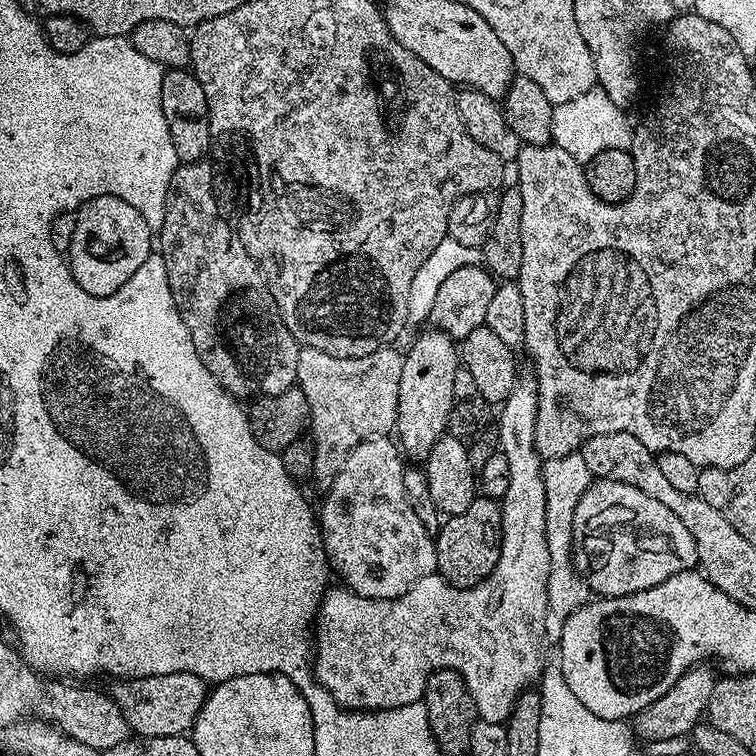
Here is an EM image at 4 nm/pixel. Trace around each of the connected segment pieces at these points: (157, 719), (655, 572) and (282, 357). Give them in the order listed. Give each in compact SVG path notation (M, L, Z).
M161 672L154 676L143 676L140 680L120 678L110 688L114 702L122 710L129 729L140 738L174 734L183 736L191 729L196 715L202 710L210 688L200 676L189 672Z
M596 480L582 494L572 523L572 565L597 597L650 590L674 574L695 569L697 564L690 530L650 494L613 480Z
M205 158L189 164L180 164L176 173L170 178L170 186L166 192L165 221L162 222L158 231L158 252L160 248L160 256L164 259L162 276L163 279L170 282L170 294L174 294L174 306L178 306L178 314L182 318L182 322L186 322L186 330L190 330L190 338L194 342L194 350L198 354L198 358L202 358L206 370L210 370L210 374L214 374L216 381L229 394L237 398L245 398L244 396L259 398L282 394L282 390L291 388L296 384L298 358L302 346L294 338L294 334L290 334L290 330L286 330L286 326L282 322L282 314L268 289L268 279L261 272L256 260L250 258L250 254L242 246L237 225L234 223L233 217L232 220L228 217L228 192L224 189L224 184L220 181L220 176L210 161L211 159Z

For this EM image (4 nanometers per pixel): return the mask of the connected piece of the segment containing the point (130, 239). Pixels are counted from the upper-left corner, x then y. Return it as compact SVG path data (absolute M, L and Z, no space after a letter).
M98 195L74 213L76 225L66 247L68 270L74 282L94 297L108 297L133 279L154 248L154 232L144 216L128 202L114 195Z

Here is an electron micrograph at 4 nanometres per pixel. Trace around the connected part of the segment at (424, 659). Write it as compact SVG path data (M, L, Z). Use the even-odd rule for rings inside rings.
M521 379L498 412L498 444L510 462L510 487L502 510L502 536L498 566L481 584L456 588L443 576L433 574L414 582L406 594L393 600L362 598L347 586L329 587L316 614L314 625L314 671L321 684L343 708L354 712L377 712L401 708L423 701L426 682L432 672L449 668L462 674L470 698L474 698L477 717L504 724L514 710L514 702L544 675L546 661L547 582L550 578L550 550L546 546L546 486L542 458L536 453L535 379Z

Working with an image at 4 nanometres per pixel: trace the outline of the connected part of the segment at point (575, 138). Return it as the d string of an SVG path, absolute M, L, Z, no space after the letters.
M599 86L594 87L586 94L578 94L578 98L570 98L570 102L553 107L552 143L566 150L570 158L581 162L588 161L602 150L631 149L634 124L624 117L624 112L621 105L610 102L610 98Z

